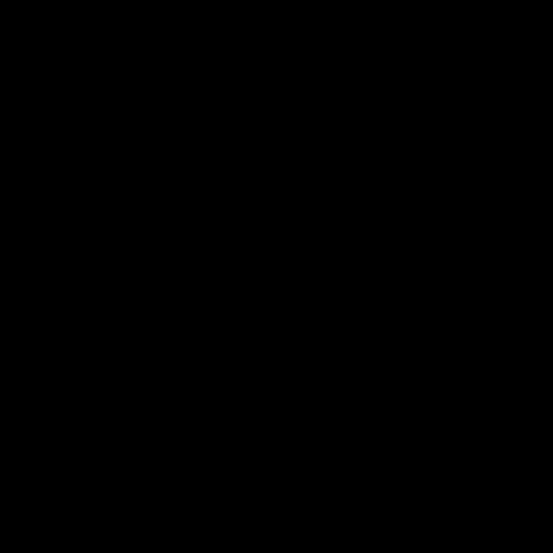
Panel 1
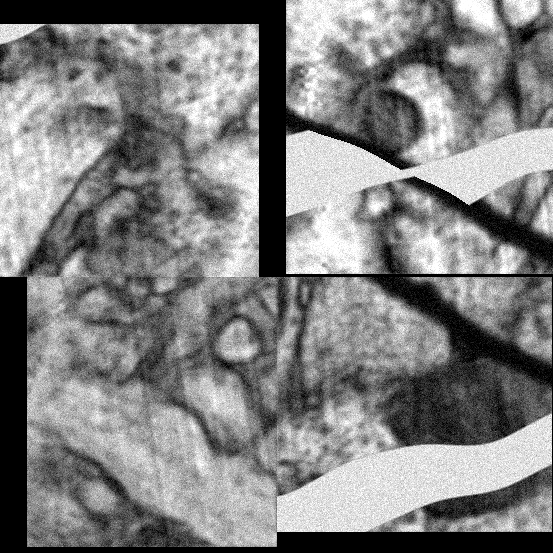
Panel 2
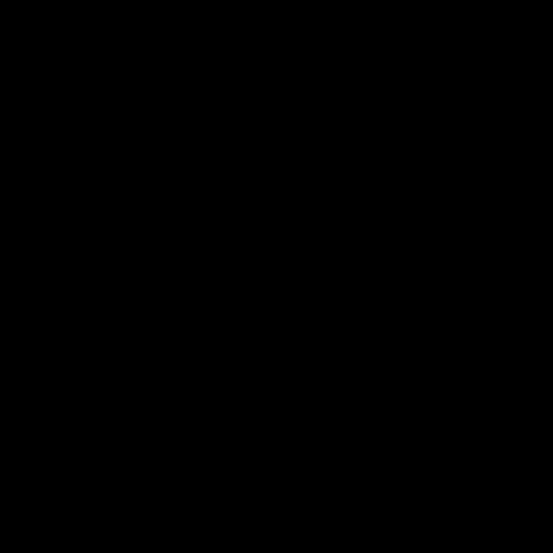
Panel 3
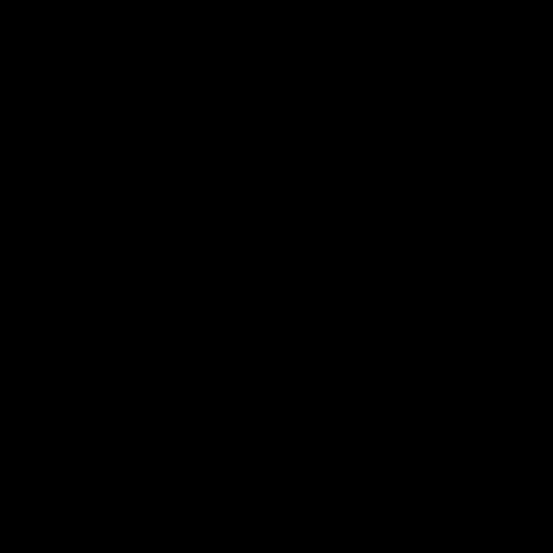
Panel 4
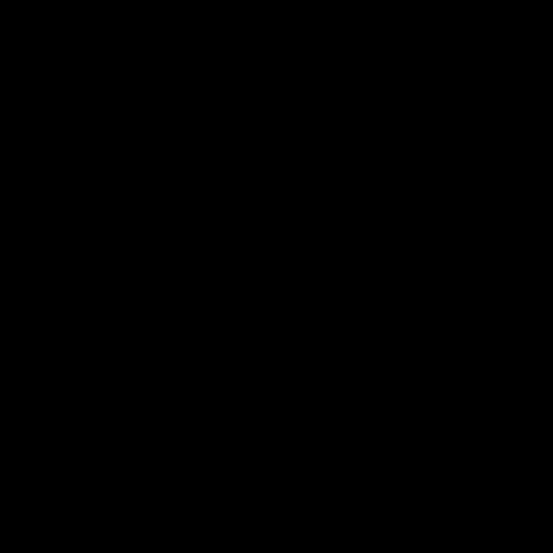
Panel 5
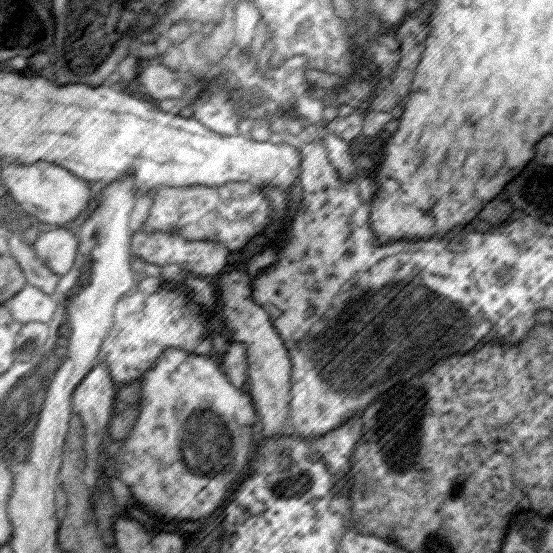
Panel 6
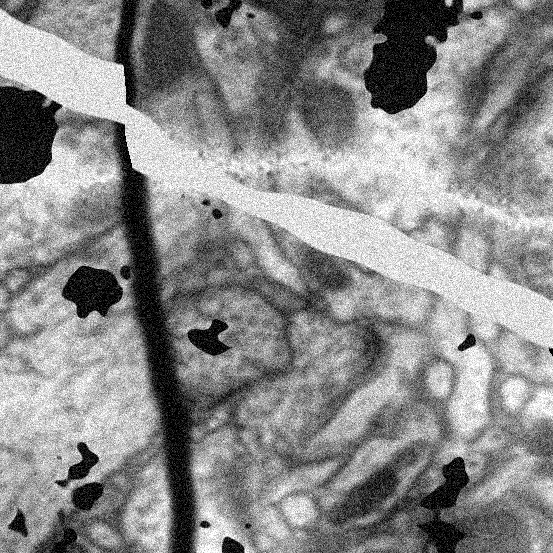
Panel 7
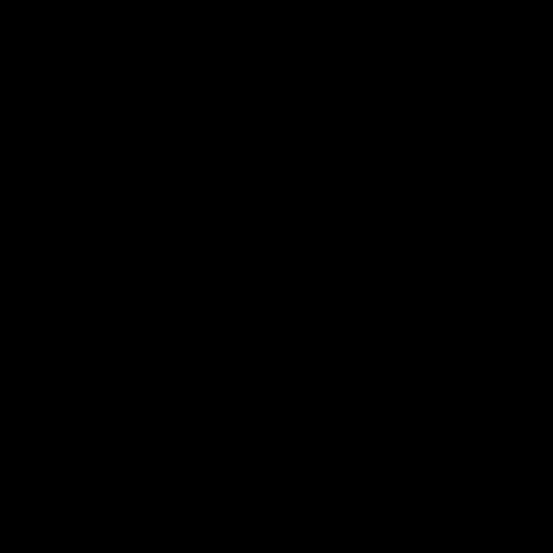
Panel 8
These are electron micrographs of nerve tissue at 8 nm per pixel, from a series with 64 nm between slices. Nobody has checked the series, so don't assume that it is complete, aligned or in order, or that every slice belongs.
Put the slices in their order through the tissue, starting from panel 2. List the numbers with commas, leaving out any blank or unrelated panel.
2, 6, 7

